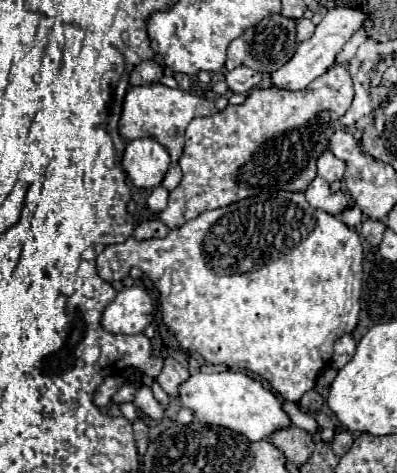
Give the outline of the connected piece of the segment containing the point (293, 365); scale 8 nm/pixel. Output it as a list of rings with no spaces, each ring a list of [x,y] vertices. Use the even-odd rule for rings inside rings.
[[[303,192],[245,198],[201,214],[181,228],[173,228],[165,238],[129,238],[123,244],[107,246],[97,256],[97,272],[107,282],[125,278],[133,266],[141,268],[159,290],[163,322],[181,348],[201,354],[209,364],[249,370],[269,382],[271,390],[283,400],[291,402],[299,402],[315,386],[319,372],[333,356],[335,342],[343,334],[351,334],[359,322],[363,282],[361,240],[339,218],[311,208]]]

